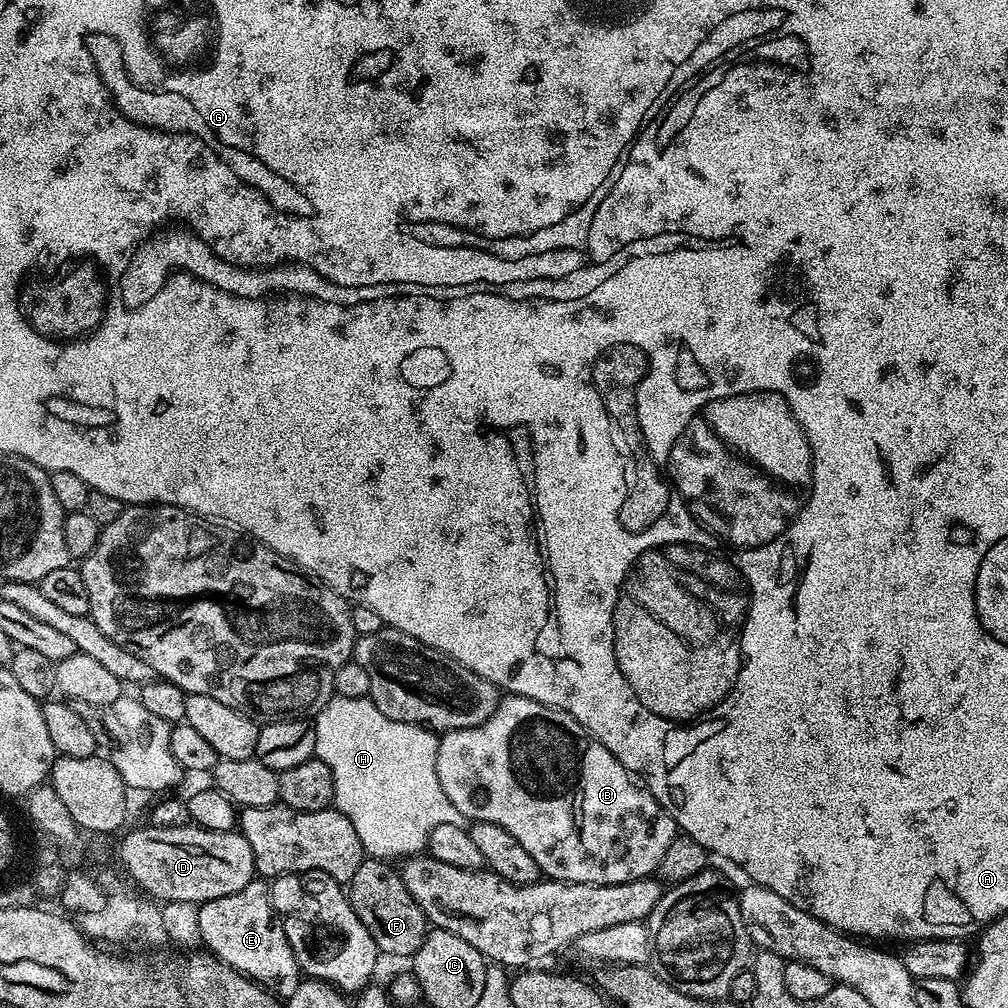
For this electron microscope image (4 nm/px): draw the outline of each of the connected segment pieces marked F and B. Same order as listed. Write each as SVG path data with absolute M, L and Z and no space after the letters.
M366 858L347 885L348 900L358 918L374 938L379 953L411 957L428 933L424 911L415 902L399 871L380 858Z
M505 695L494 710L494 714L486 718L486 722L466 730L443 733L436 746L436 769L438 782L442 782L442 790L446 790L446 798L454 802L454 806L465 821L481 820L494 822L494 826L502 826L502 830L506 830L506 834L510 834L510 838L514 838L514 842L521 844L526 849L526 854L534 858L534 862L545 877L563 880L566 884L625 884L631 880L651 877L659 869L662 854L666 854L670 842L678 834L676 822L671 814L661 808L647 787L640 785L639 788L635 784L637 781L633 773L627 772L622 762L618 762L618 758L614 758L614 754L610 754L610 750L606 750L606 746L602 746L598 738L591 736L568 712L551 708L542 702L534 702L525 696Z

